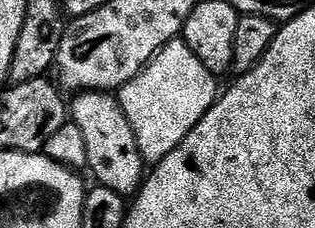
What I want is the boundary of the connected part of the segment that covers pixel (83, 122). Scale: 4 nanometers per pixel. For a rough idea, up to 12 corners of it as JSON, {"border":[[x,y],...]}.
{"border":[[108,91],[74,94],[88,174],[136,196],[147,174],[135,129]]}

